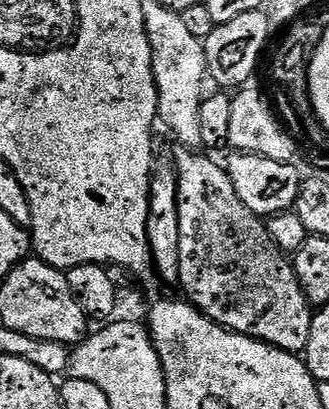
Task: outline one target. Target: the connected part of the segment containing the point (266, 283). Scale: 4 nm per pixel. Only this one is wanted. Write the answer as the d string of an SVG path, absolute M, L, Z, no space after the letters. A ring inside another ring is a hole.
M191 148L177 150L173 173L176 176L177 216L180 218L178 285L187 293L184 294L186 301L206 318L234 334L244 334L246 338L268 342L270 346L290 354L302 355L309 344L313 307L307 301L288 255L273 244L267 229L255 227L258 222L260 225L260 215L241 204L241 196L237 196L233 180L220 163L218 166L213 159L206 158L211 156Z

